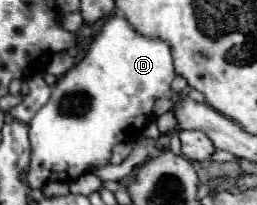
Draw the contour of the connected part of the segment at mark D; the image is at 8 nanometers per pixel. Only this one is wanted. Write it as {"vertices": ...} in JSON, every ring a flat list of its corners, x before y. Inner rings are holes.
{"vertices":[[120,16,110,18,108,24,104,24,102,32,88,46,82,60,78,60,78,64,56,82,50,100,36,112,30,122,32,160,28,185,32,189,38,189,52,180,70,182,82,176,84,172,108,166,114,146,120,142,128,142,130,138,136,138,142,132,142,128,152,116,154,102,170,92,172,80,174,66,168,44,136,34,136,30,130,28,130,24]]}

